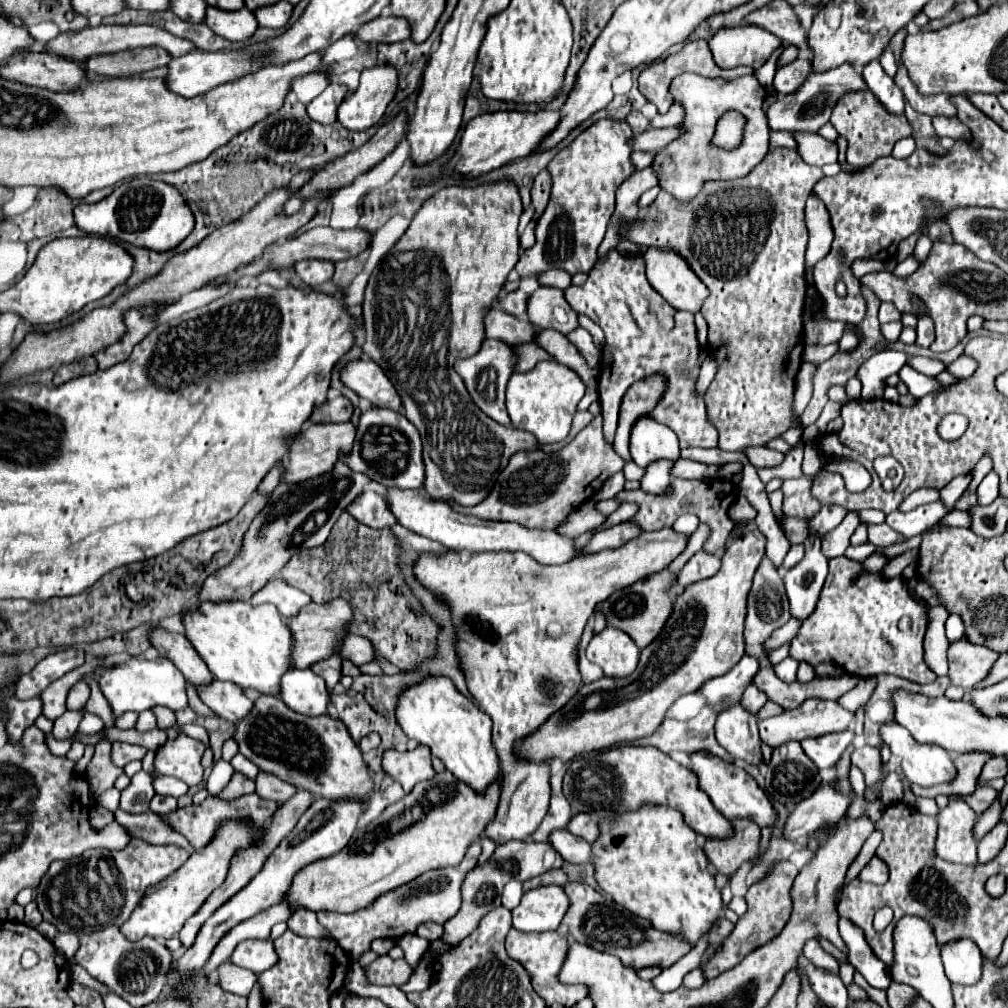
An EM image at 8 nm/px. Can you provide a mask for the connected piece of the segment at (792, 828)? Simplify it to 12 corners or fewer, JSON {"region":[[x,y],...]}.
{"region":[[851,766],[849,794],[837,778],[821,782],[799,802],[785,836],[803,840],[835,822],[865,790],[863,774]]}

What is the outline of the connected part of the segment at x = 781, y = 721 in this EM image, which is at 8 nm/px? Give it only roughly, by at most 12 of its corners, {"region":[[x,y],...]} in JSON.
{"region":[[811,698],[759,720],[763,742],[843,732],[855,714]]}

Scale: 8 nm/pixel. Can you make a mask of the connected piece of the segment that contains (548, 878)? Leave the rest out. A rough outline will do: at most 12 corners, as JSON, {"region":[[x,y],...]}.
{"region":[[563,868],[549,870],[547,874],[525,882],[525,890],[541,884],[565,886],[567,874]]}

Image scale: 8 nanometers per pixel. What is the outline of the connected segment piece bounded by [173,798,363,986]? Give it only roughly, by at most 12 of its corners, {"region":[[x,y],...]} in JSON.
{"region":[[317,798],[251,882],[199,930],[177,986],[239,922],[283,898],[293,876],[343,850],[359,802]]}

